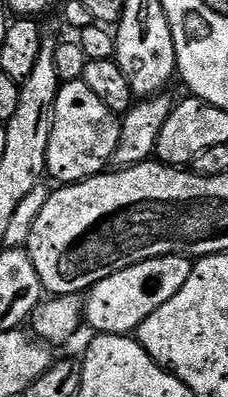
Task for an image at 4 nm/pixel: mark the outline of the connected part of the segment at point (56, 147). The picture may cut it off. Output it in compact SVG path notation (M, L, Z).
M83 79L68 80L62 85L55 99L55 112L51 116L51 133L49 134L49 150L47 151L47 170L46 175L51 176L60 185L64 184L79 184L82 180L88 180L91 176L98 176L100 172L104 171L111 164L113 154L117 150L117 142L119 141L119 125L121 123L120 117L116 113L109 110L109 106L105 106L105 102L101 102L101 98L97 98L97 94L93 94L93 90L89 90L89 86L85 86Z

